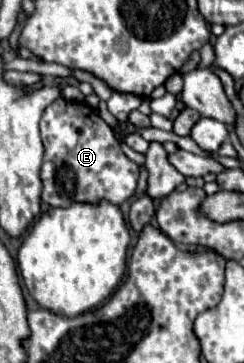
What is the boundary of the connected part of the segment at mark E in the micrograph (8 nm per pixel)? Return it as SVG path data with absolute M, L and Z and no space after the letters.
M57 98L41 116L41 138L45 146L41 168L41 200L45 204L53 208L67 208L75 202L99 204L105 200L121 206L133 196L139 178L139 166L123 154L113 128L105 124L95 108L87 106L85 102Z

